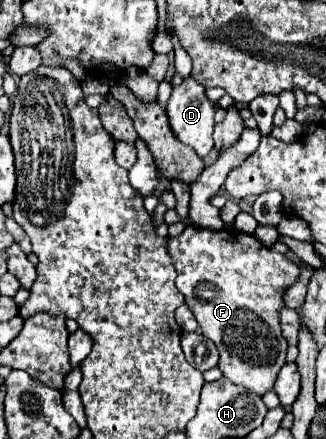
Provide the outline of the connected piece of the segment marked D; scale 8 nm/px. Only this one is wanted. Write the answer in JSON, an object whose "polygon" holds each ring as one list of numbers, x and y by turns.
{"polygon":[[187,77,179,87,173,89,173,95,171,95,165,111,169,117,169,125,181,143,193,147,199,157,205,157,211,153,211,149,213,149,213,125,215,125,213,113,215,111,213,111,213,103,209,103,209,99,205,95,203,85,199,85,193,77]]}

